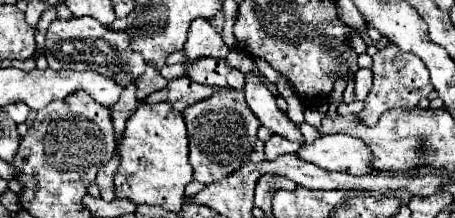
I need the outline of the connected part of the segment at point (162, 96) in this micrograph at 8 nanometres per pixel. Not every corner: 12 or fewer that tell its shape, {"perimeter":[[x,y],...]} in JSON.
{"perimeter":[[189,77],[167,83],[145,97],[147,103],[165,101],[185,111],[199,99],[213,95],[215,87],[193,83]]}

